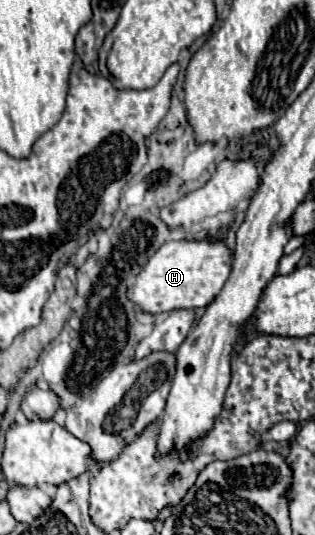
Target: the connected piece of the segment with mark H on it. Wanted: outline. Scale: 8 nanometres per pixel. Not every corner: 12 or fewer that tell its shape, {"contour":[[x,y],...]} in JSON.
{"contour":[[223,238],[165,242],[129,288],[145,312],[209,306]]}

